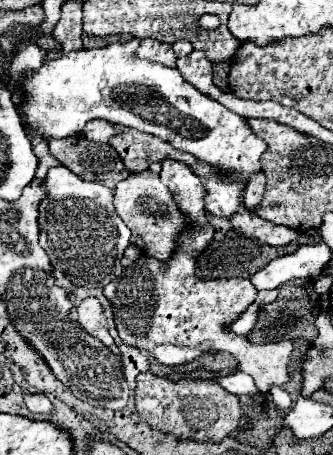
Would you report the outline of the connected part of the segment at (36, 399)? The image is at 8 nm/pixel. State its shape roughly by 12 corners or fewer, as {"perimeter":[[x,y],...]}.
{"perimeter":[[26,394],[24,402],[32,412],[54,410],[44,394]]}

